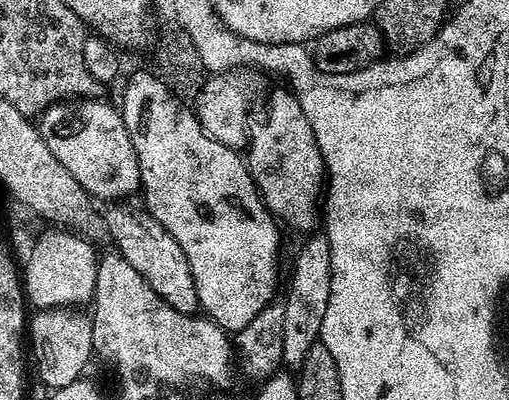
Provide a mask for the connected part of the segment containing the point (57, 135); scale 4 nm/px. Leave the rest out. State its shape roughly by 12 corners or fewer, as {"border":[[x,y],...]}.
{"border":[[51,105],[38,128],[89,197],[141,192],[119,108]]}

